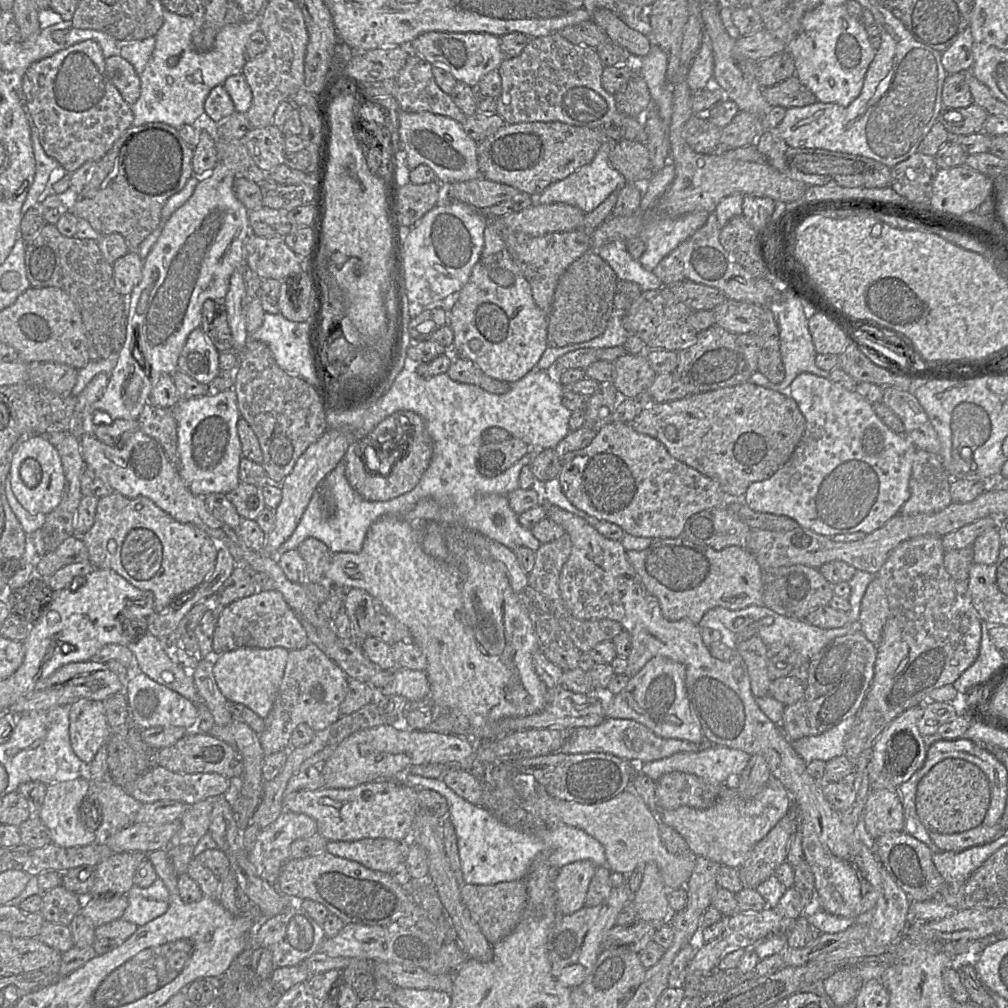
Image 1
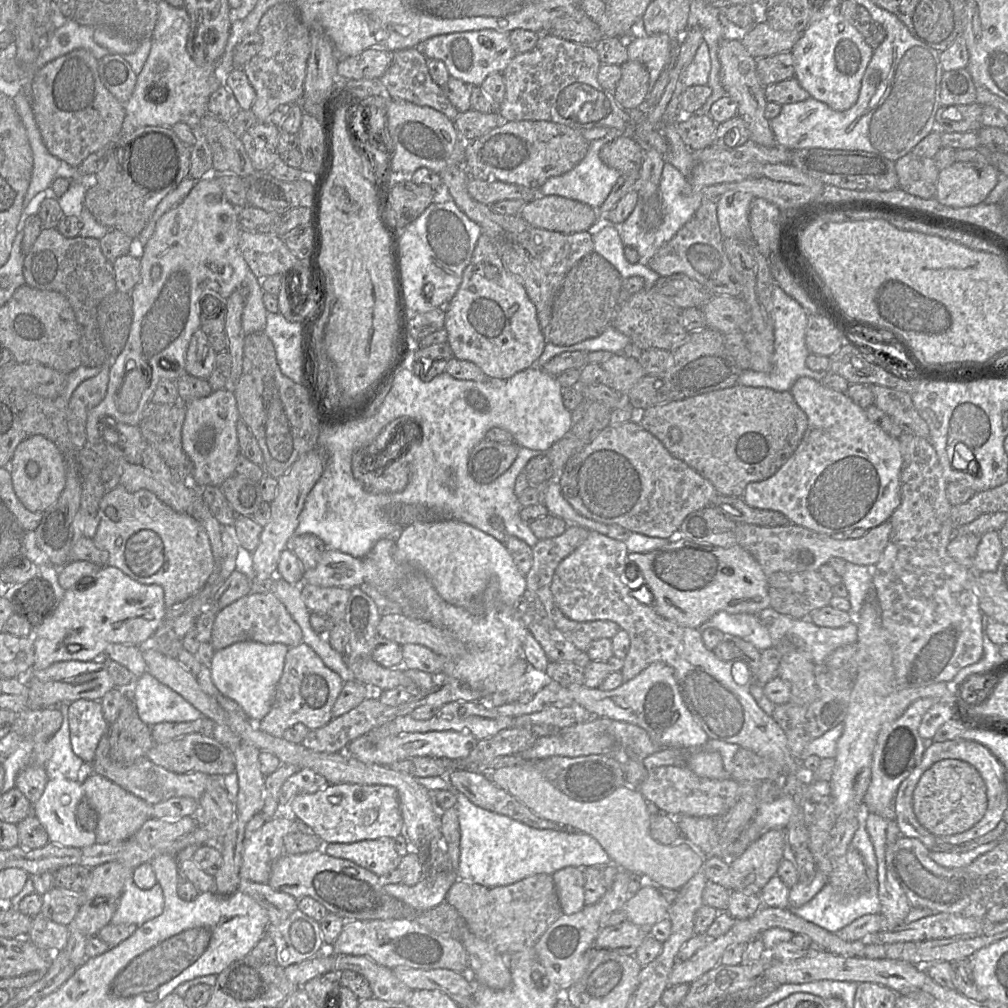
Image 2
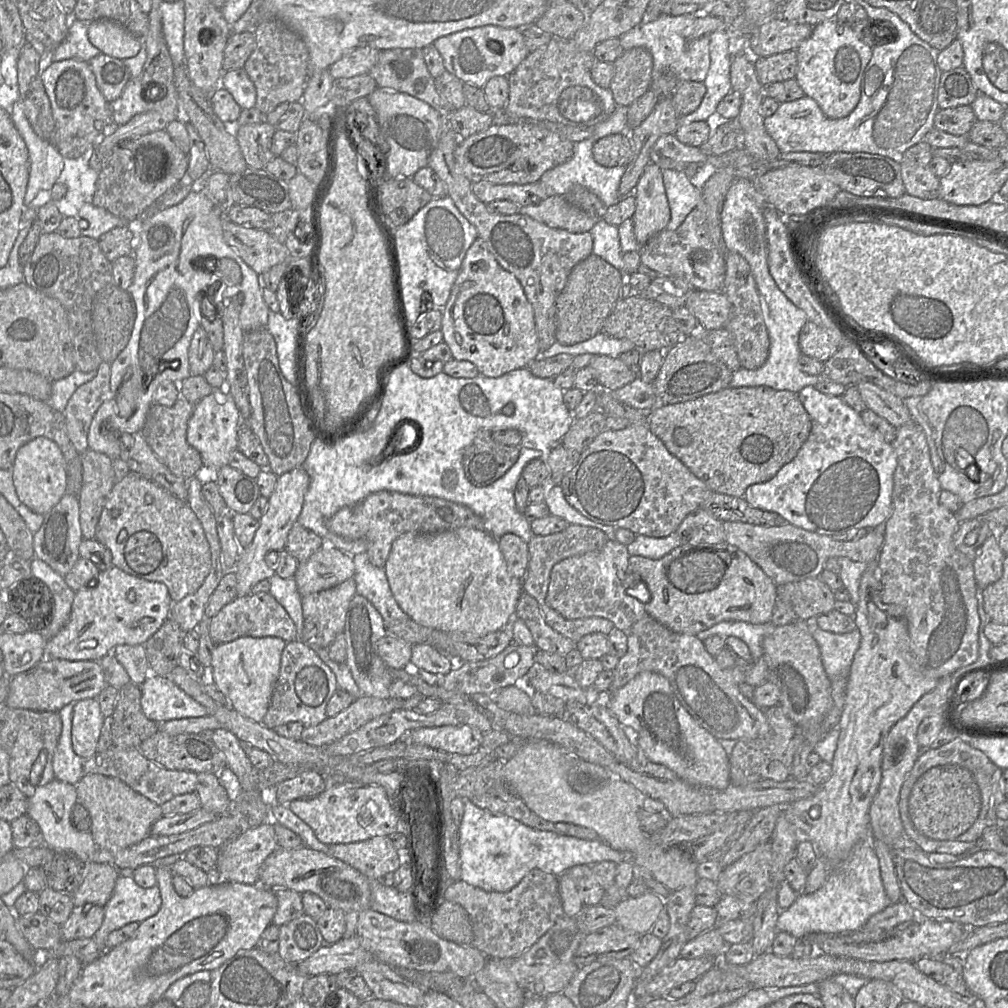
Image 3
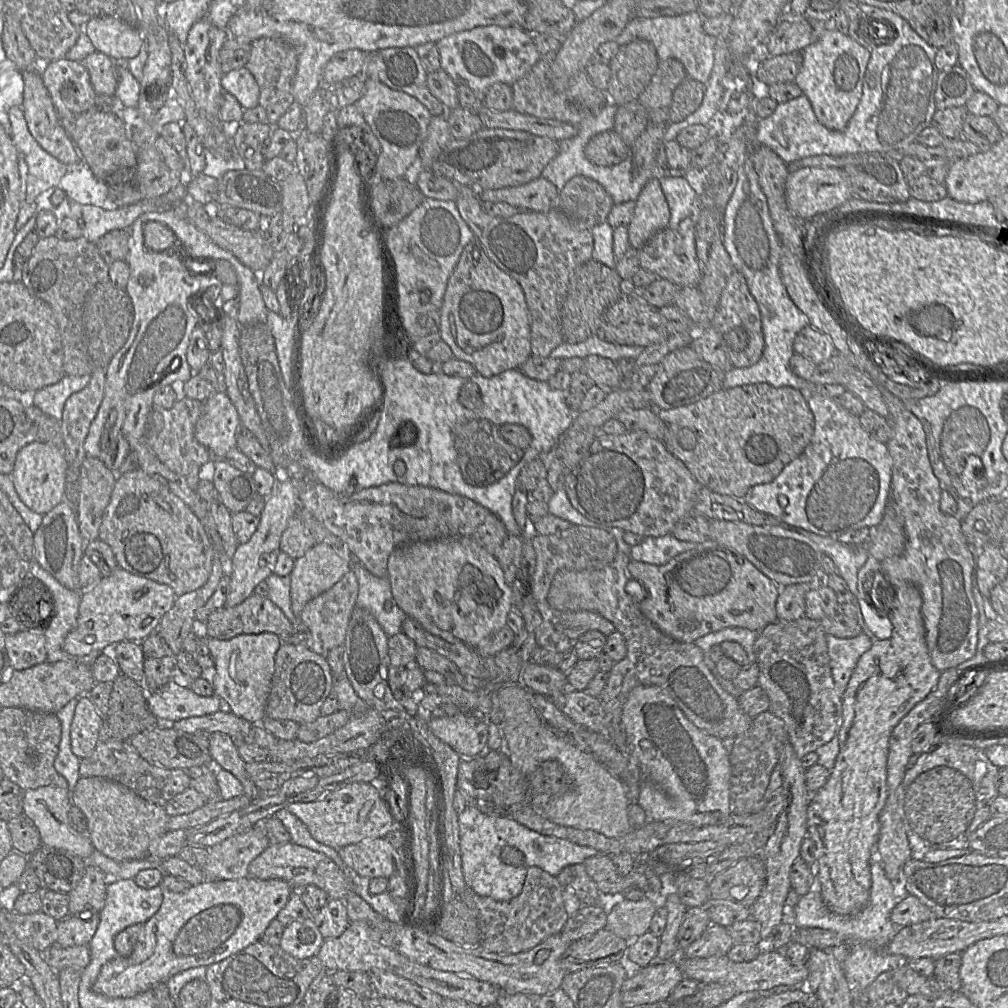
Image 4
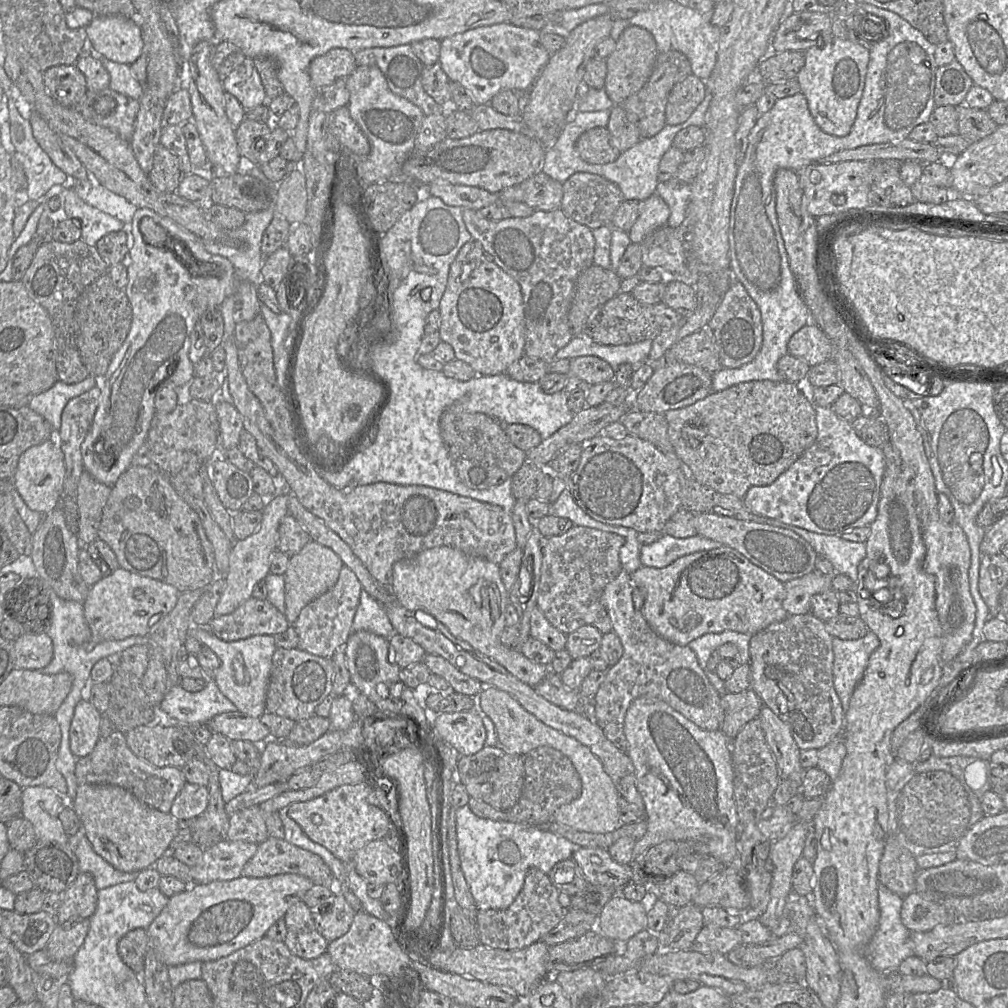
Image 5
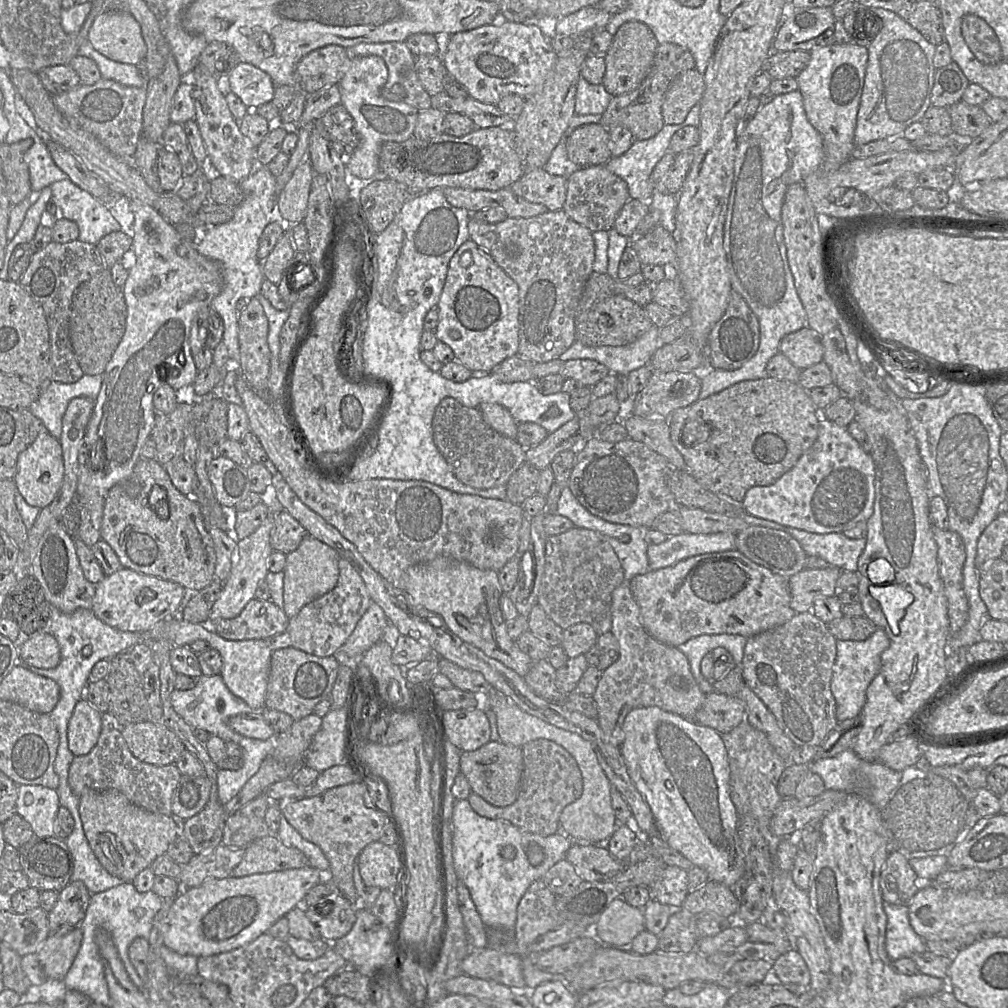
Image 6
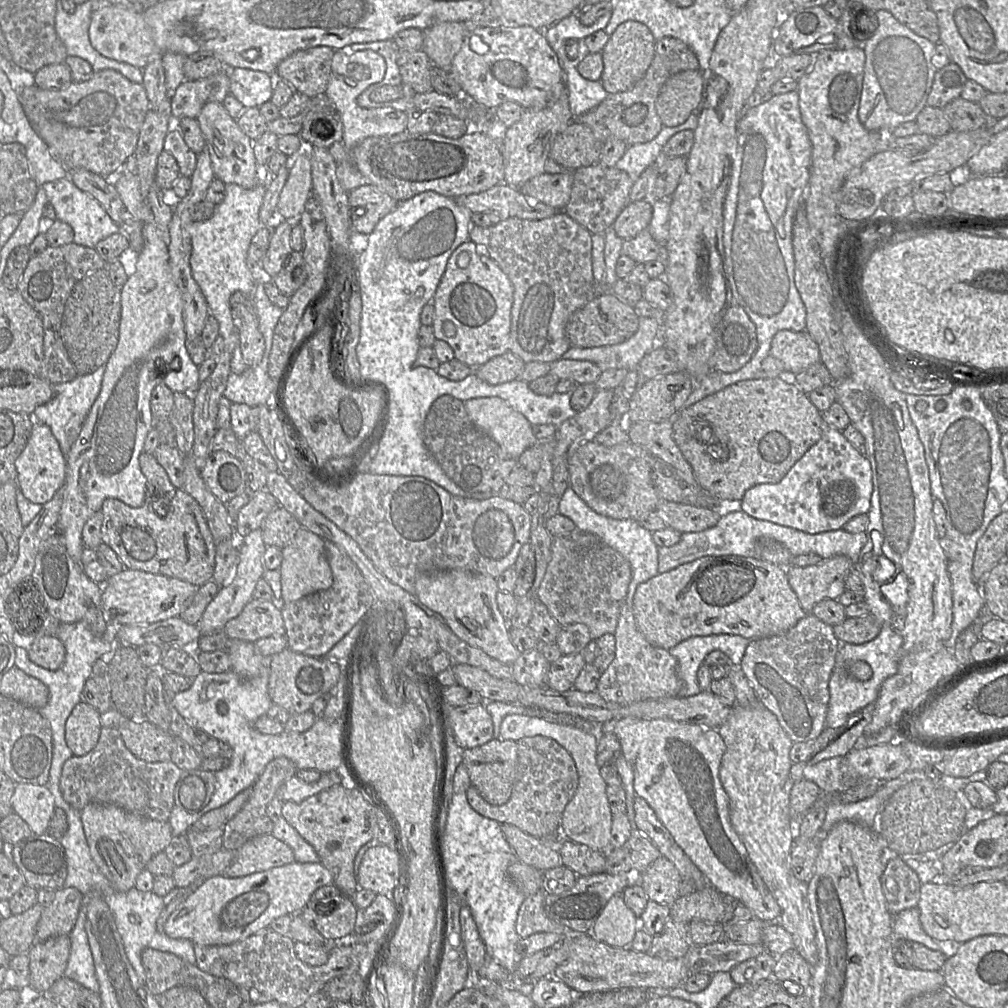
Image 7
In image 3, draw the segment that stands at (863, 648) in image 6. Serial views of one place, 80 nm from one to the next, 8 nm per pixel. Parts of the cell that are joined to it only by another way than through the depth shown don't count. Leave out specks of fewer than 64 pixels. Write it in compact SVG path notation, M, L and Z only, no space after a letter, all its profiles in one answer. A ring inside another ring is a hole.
M812 624L812 635L818 644L823 667L828 677L847 677L848 679L854 655L861 641L859 630L856 628L846 634L835 634Z

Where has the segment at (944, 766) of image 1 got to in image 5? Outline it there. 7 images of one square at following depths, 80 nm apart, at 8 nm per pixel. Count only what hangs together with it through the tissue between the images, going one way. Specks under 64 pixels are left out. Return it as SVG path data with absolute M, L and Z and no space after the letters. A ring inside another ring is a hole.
M945 771L916 774L898 793L899 830L907 840L927 848L959 841L970 827L970 804L962 784Z

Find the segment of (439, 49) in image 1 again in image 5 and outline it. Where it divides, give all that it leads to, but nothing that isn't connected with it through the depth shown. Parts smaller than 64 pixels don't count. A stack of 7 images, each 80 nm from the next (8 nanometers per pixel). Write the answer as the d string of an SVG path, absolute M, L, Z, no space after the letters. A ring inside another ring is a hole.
M504 22L477 27L441 40L439 63L450 81L460 83L471 92L475 103L490 104L491 99L501 90L529 91L550 57L540 43L539 31Z

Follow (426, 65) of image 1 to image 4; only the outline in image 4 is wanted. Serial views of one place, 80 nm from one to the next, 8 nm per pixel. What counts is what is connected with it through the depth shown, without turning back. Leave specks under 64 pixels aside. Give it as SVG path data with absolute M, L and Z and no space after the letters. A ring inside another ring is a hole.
M414 47L386 48L365 54L362 75L415 97L432 116L446 116L448 109L428 89L427 74Z

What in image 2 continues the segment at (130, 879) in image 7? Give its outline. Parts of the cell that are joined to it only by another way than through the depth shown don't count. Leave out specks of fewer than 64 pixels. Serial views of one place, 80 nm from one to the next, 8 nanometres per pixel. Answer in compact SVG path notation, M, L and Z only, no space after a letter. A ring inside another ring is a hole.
M89 772L81 779L84 797L98 812L99 821L96 828L97 841L102 843L128 840L141 828L153 814L153 805L124 790L106 777Z

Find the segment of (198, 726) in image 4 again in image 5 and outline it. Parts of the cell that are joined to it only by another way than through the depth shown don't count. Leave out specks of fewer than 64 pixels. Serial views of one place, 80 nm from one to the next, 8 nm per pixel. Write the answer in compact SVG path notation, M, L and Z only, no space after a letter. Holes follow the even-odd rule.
M240 711L224 712L214 716L207 724L213 733L220 733L229 740L247 740L263 744L270 739L269 729L254 718Z

